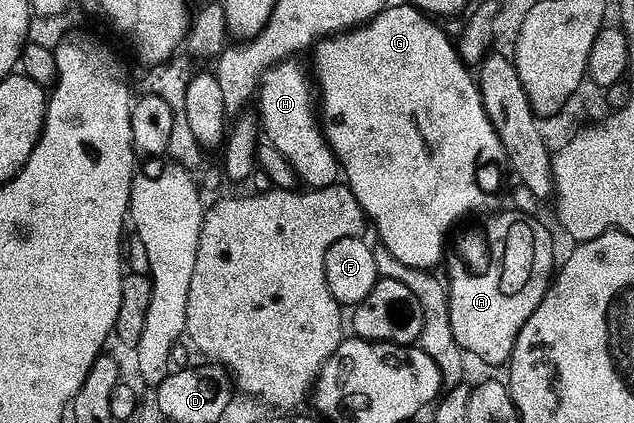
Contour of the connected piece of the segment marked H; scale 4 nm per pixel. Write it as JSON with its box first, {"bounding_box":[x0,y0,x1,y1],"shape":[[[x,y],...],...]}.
{"bounding_box":[258,61,338,188],"shape":[[[285,61],[265,72],[263,82],[258,90],[258,102],[260,101],[258,119],[262,124],[263,134],[266,136],[266,139],[273,143],[269,144],[274,148],[276,154],[284,157],[286,161],[290,161],[290,165],[296,170],[297,176],[303,182],[305,179],[309,188],[331,187],[338,179],[338,160],[335,153],[332,152],[332,147],[327,139],[324,138],[324,132],[321,124],[318,122],[318,111],[314,106],[313,84],[310,82],[309,76],[308,79],[304,76],[303,69],[294,62],[296,61]]]}

